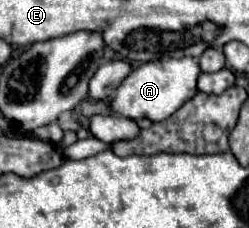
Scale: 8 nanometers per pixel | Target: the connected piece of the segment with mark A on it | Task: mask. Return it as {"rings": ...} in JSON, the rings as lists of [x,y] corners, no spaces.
{"rings":[[[168,58],[168,60],[146,62],[140,68],[132,70],[122,80],[116,96],[110,102],[110,110],[130,120],[140,120],[146,116],[150,116],[152,122],[166,120],[168,116],[172,116],[172,112],[176,112],[188,98],[192,98],[198,92],[196,88],[198,74],[200,74],[200,68],[194,58],[180,58],[180,60]]]}

